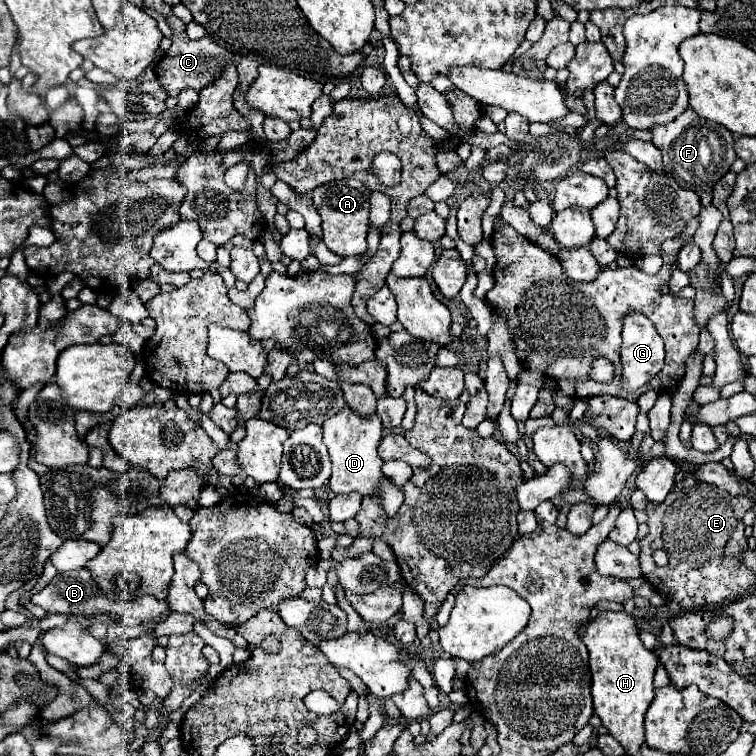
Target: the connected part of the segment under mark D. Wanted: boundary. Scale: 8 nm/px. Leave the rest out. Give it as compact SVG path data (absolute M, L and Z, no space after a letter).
M344 406L342 412L324 420L322 428L324 428L324 444L328 446L330 460L332 460L330 488L336 494L348 494L354 490L360 492L362 496L376 494L376 490L386 482L386 476L380 470L382 460L376 454L378 442L382 440L380 416L378 414L360 416L358 412L352 412L352 408Z

